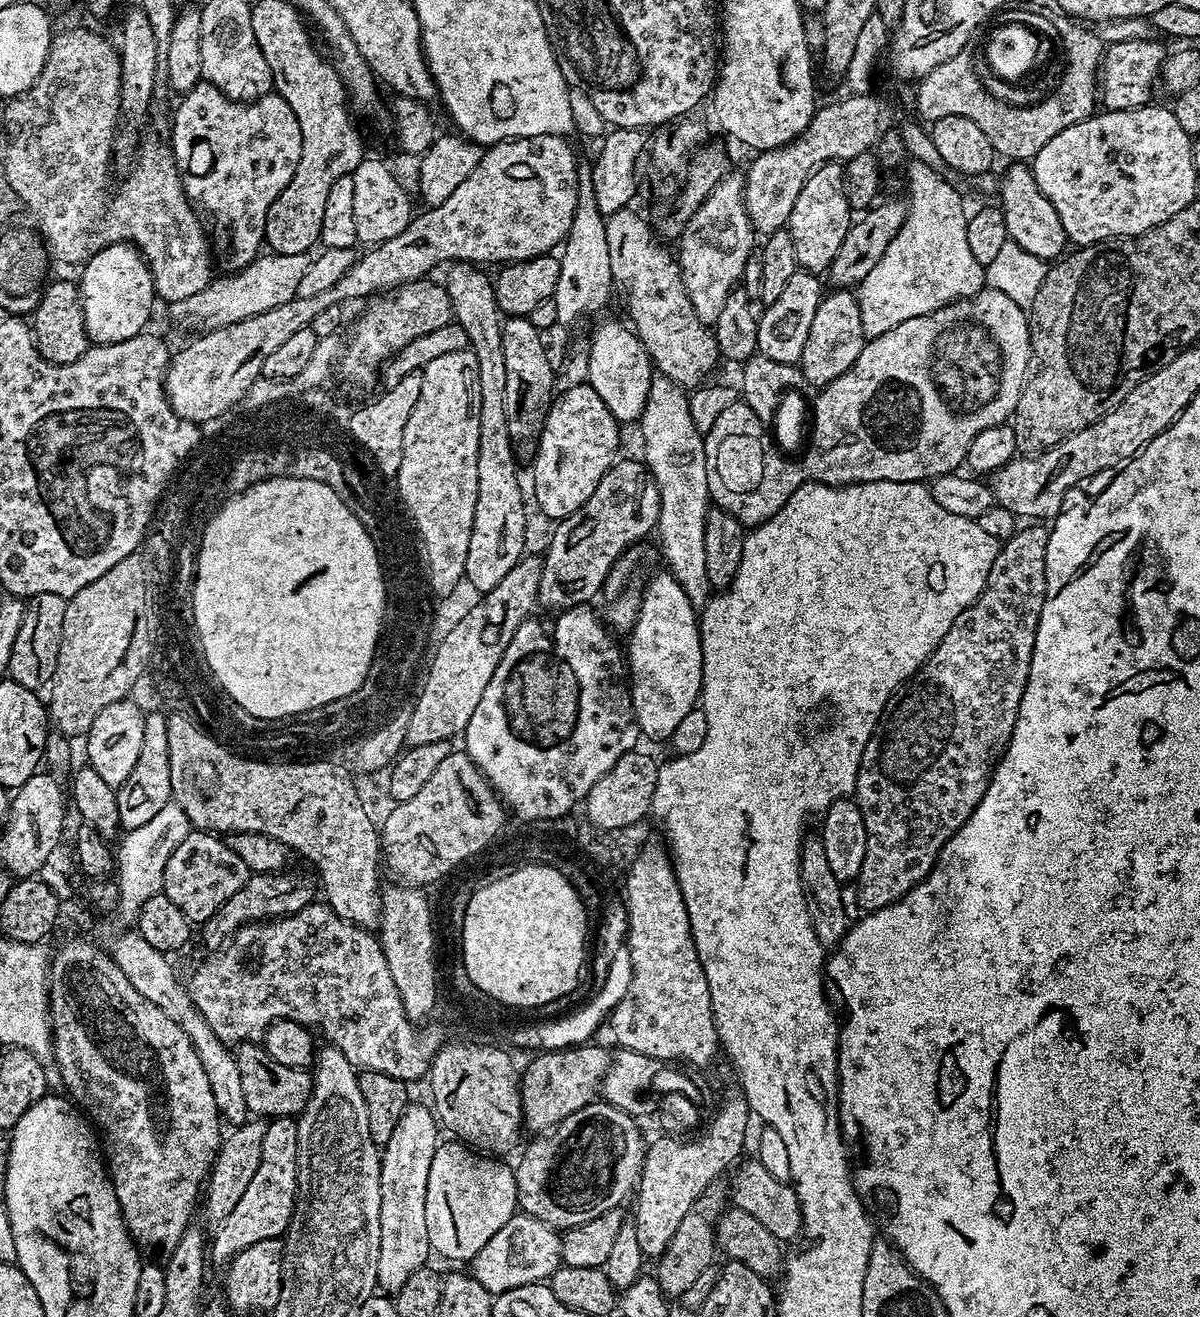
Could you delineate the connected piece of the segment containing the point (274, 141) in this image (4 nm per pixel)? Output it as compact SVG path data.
M201 82L183 93L179 100L180 105L174 108L170 120L170 147L180 182L189 201L201 213L208 212L212 219L210 248L219 271L224 274L241 272L261 251L266 214L274 198L286 190L286 182L294 178L298 158L302 158L300 123L298 118L294 118L294 110L290 110L290 102L275 94L260 96L251 102L241 102L226 98L226 94L219 92L213 84Z

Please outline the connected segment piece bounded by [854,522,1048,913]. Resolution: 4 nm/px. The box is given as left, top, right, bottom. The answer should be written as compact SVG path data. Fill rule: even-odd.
M1032 522L1027 526L1017 527L1015 534L1001 543L1000 553L998 558L994 558L994 566L990 566L990 574L986 578L986 586L980 597L969 608L962 610L962 614L958 614L958 618L954 618L950 630L946 630L942 642L938 642L938 646L932 651L928 661L892 693L892 697L886 702L884 713L880 715L880 721L876 723L876 733L870 738L870 742L866 742L866 750L862 754L854 793L854 799L860 806L860 813L866 826L866 858L862 858L862 870L854 881L858 896L857 906L865 913L882 910L886 906L898 902L915 884L921 884L936 864L936 859L944 843L967 822L970 814L974 814L978 802L982 802L982 794L986 794L988 782L992 779L992 770L999 764L1001 756L1008 749L1014 722L1020 716L1020 703L1030 674L1036 631L1046 598L1047 541L1048 528L1043 523Z

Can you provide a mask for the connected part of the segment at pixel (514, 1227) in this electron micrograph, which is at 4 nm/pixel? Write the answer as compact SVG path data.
M517 1211L510 1222L506 1222L506 1226L502 1226L502 1230L498 1230L498 1234L494 1234L482 1250L478 1250L476 1257L470 1261L470 1274L493 1294L547 1281L562 1264L560 1238L561 1233L546 1222Z

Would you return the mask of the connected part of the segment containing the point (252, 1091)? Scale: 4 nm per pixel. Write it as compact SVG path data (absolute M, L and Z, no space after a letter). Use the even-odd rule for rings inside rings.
M245 1042L235 1049L238 1062L238 1074L242 1076L242 1095L246 1098L249 1113L256 1118L279 1118L281 1116L299 1117L304 1111L304 1101L312 1093L312 1072L303 1068L282 1066L282 1062L274 1062L270 1054L256 1042Z

